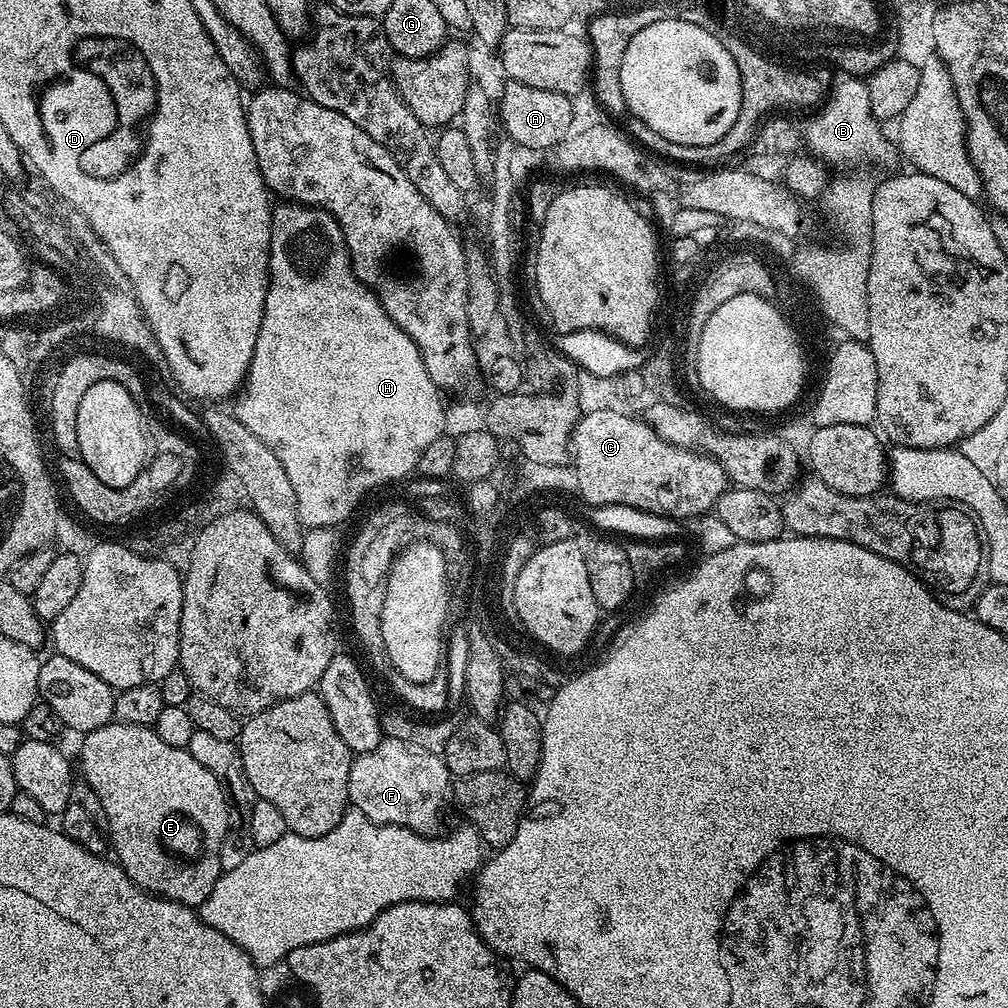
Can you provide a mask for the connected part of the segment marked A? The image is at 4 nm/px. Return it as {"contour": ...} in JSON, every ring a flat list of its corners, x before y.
{"contour":[[505,79,503,83,504,89,500,92,500,102,498,98,498,124,501,129,504,127,503,133,508,138,540,152,551,150,558,142,567,139,574,128,572,125,574,123,572,97,558,94,554,90,538,90,538,86,526,86,526,82,517,80]]}

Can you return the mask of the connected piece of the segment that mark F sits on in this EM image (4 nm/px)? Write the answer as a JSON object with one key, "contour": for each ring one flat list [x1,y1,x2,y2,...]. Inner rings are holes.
{"contour":[[383,739,374,750,353,759,348,799,375,824,397,824,415,832,432,834,440,824,440,811,450,800,450,773,441,753,422,750,410,742]]}

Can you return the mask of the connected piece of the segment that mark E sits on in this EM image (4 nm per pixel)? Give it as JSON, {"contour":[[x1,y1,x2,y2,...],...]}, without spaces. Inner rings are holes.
{"contour":[[109,722,103,724,98,730,87,733,83,740,84,745,80,748,80,764,78,760,78,768,79,771,80,768,84,771,81,772,82,778,94,790,94,794,98,794,98,802,102,802,102,807,106,810,106,817,109,823,107,835,110,837,110,848,116,851,117,857,115,856,115,859,120,867,124,869,124,873,138,887,151,895,162,896,166,900,184,904,193,910,199,909,200,904,206,902,206,898,210,898,210,890,214,890,214,882,218,882,220,877,222,871,220,867,220,851,222,850,222,842,226,838,230,827,230,800,224,791,224,787,218,782,218,778,214,778,214,774,210,774,210,770,206,770,206,766,201,766,188,753,187,748,170,746,167,742,162,742,162,738,158,738,155,727,143,728,133,724]]}

